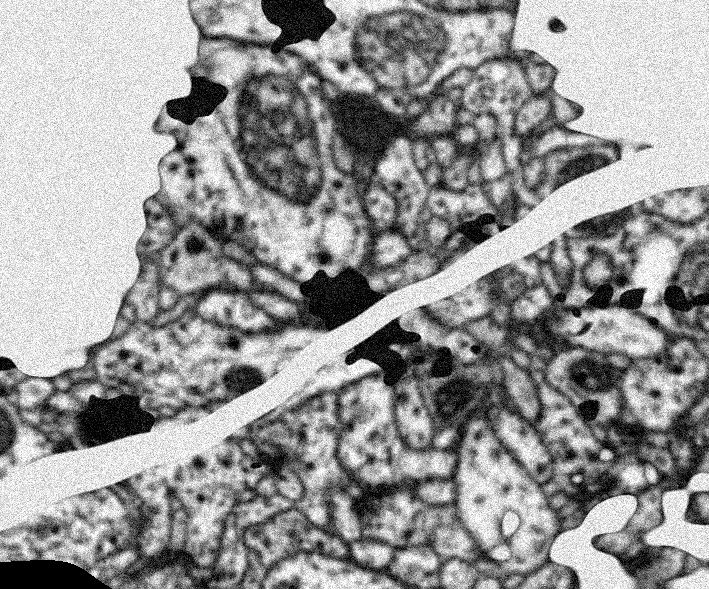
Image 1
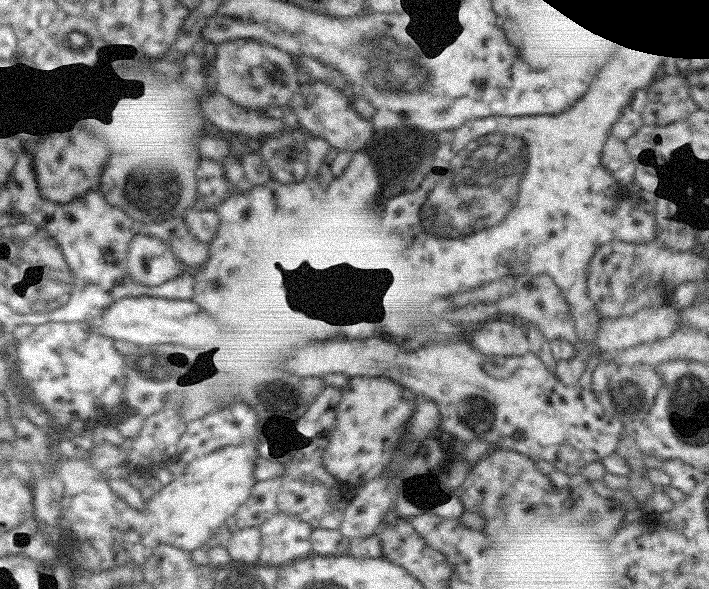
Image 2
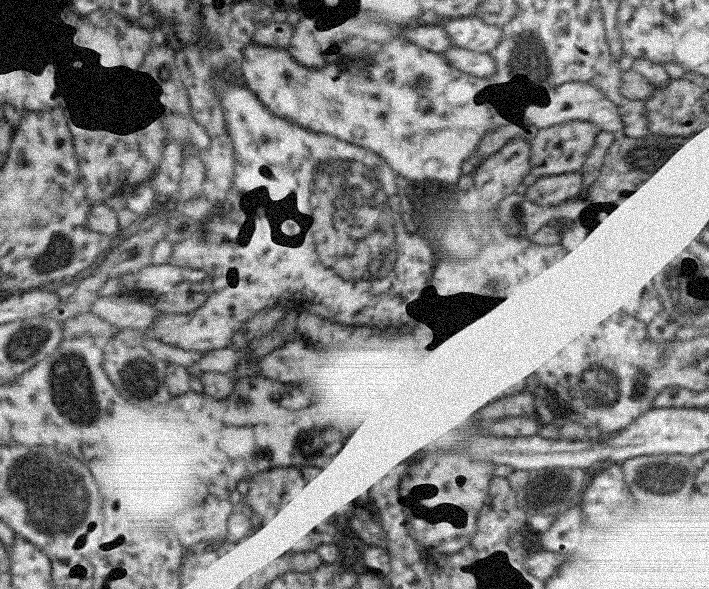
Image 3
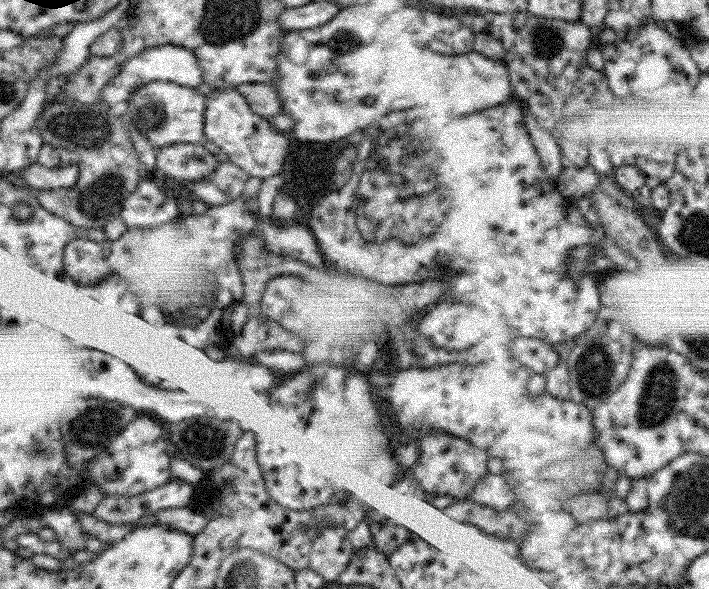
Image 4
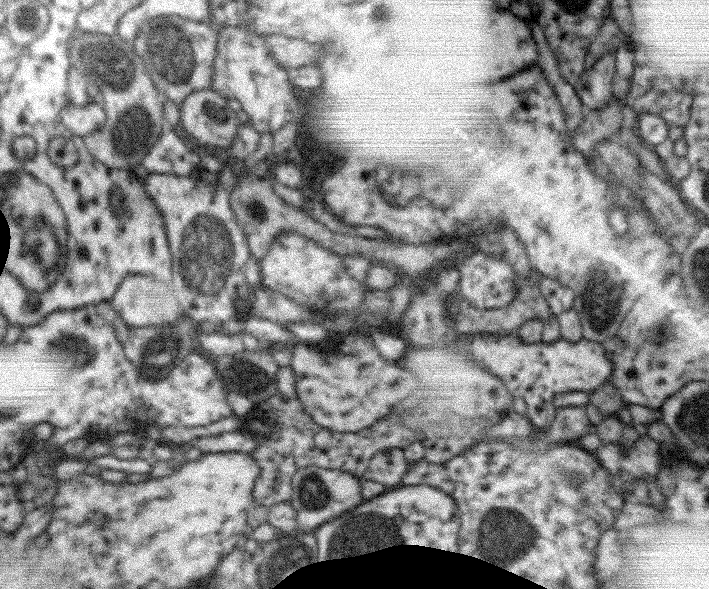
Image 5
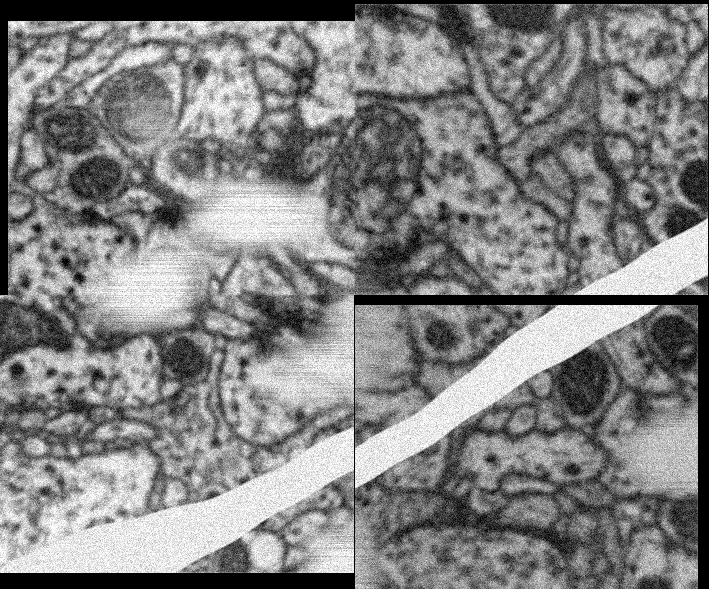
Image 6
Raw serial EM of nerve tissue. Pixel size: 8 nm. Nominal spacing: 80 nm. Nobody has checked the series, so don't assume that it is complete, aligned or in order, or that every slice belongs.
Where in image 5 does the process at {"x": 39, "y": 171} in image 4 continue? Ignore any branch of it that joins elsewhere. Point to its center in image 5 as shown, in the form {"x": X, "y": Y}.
{"x": 76, "y": 120}

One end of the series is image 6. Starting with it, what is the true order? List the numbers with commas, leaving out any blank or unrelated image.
6, 5, 4, 3, 2, 1

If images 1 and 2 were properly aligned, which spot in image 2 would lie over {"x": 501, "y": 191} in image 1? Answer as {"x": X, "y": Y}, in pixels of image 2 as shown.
{"x": 244, "y": 191}

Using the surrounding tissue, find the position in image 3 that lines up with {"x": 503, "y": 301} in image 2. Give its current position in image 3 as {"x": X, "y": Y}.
{"x": 298, "y": 335}

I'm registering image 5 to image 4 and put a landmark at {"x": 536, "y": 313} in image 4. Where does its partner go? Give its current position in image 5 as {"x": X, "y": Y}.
{"x": 552, "y": 255}

